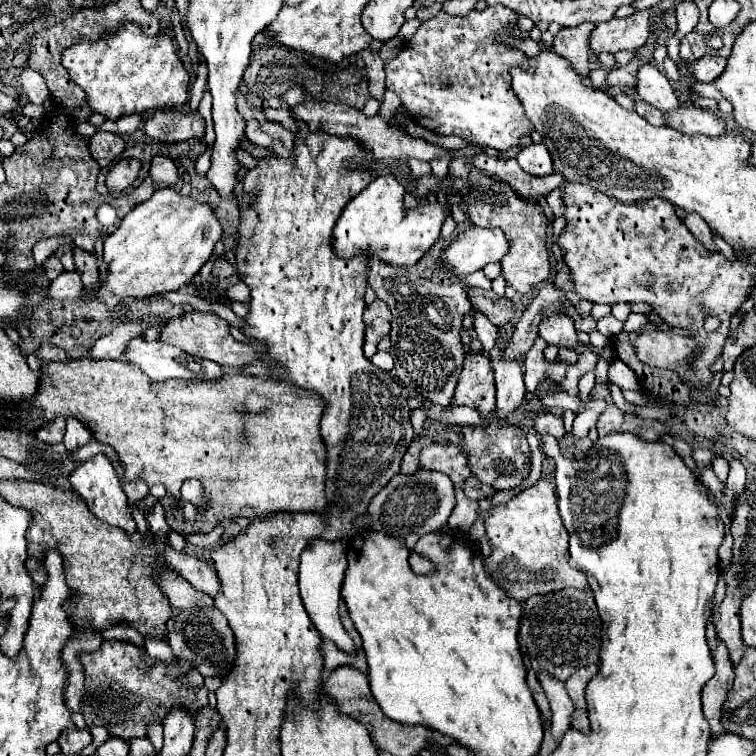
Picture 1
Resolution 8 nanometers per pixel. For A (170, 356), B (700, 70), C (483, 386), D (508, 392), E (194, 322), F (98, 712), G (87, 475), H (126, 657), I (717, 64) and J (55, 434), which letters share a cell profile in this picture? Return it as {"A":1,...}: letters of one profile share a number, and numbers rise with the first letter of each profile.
{"A":1,"B":2,"C":3,"D":4,"E":5,"F":6,"G":7,"H":6,"I":2,"J":8}

